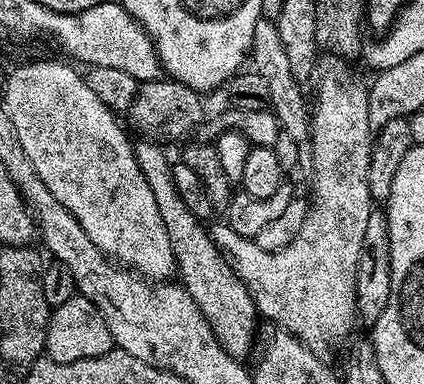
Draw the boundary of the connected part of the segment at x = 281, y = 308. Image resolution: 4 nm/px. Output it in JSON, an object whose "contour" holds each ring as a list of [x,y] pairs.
{"contour":[[[330,56],[325,62],[321,67],[322,75],[321,70],[317,75],[318,95],[312,98],[310,120],[314,199],[309,199],[306,219],[296,240],[276,252],[264,252],[255,239],[240,236],[240,232],[236,232],[225,221],[215,221],[215,226],[209,227],[212,240],[223,250],[234,273],[248,288],[259,315],[266,317],[267,314],[275,322],[275,327],[287,330],[319,356],[326,356],[333,346],[340,345],[353,332],[356,323],[356,268],[360,264],[360,248],[364,244],[364,231],[368,228],[368,216],[372,209],[368,192],[368,164],[376,137],[368,116],[370,92],[367,79],[362,79],[350,67],[353,65],[343,58]]]}

